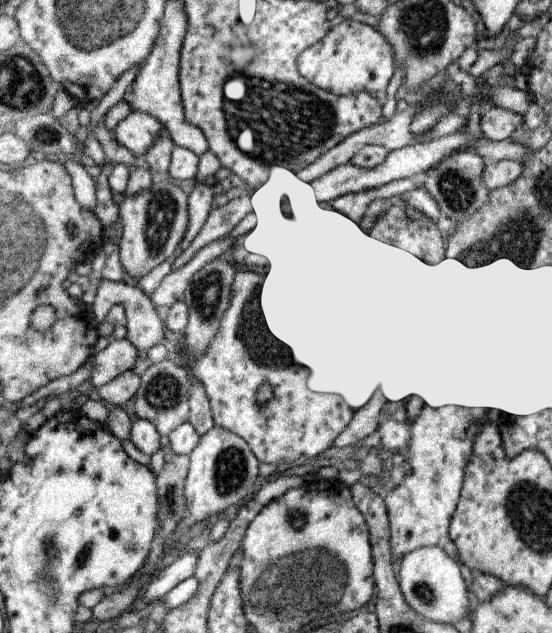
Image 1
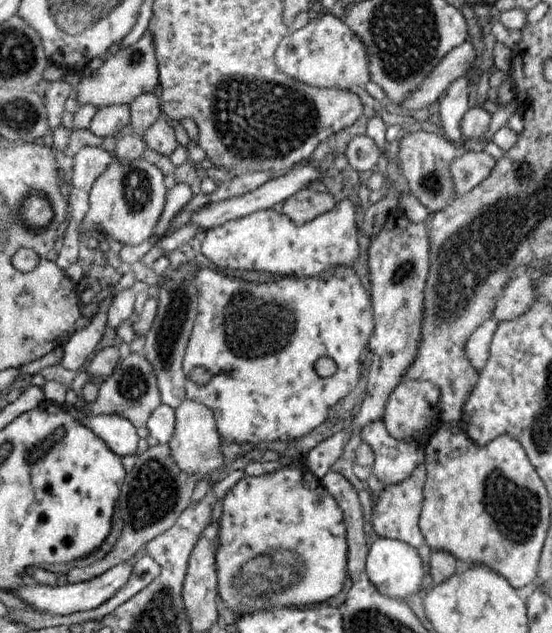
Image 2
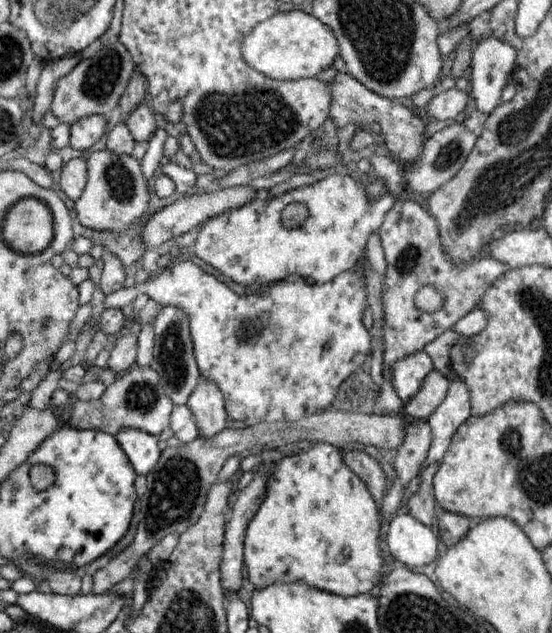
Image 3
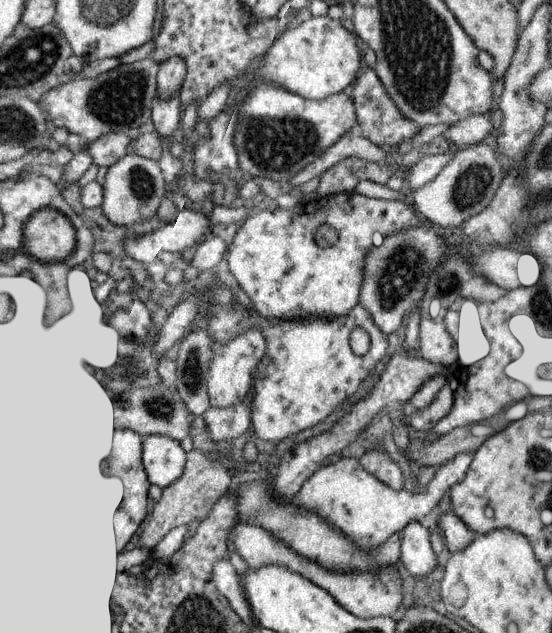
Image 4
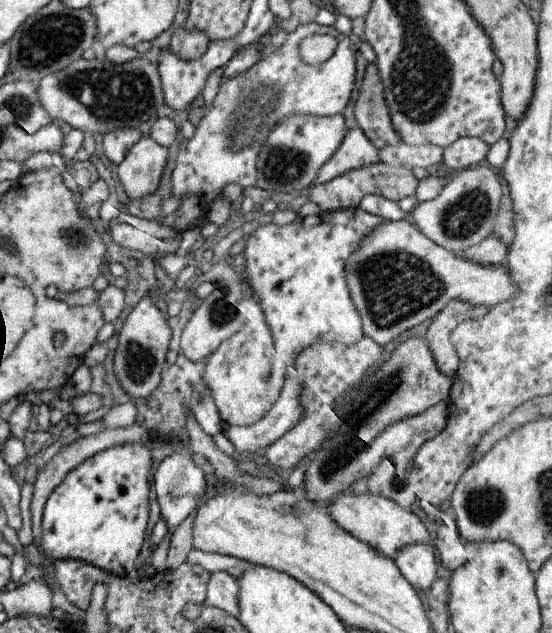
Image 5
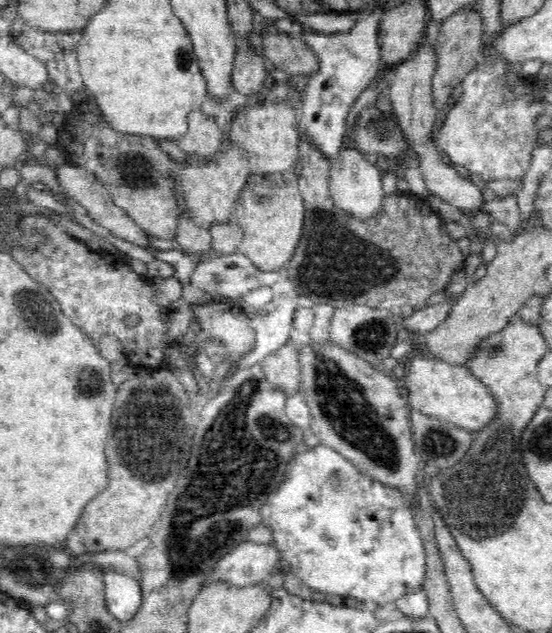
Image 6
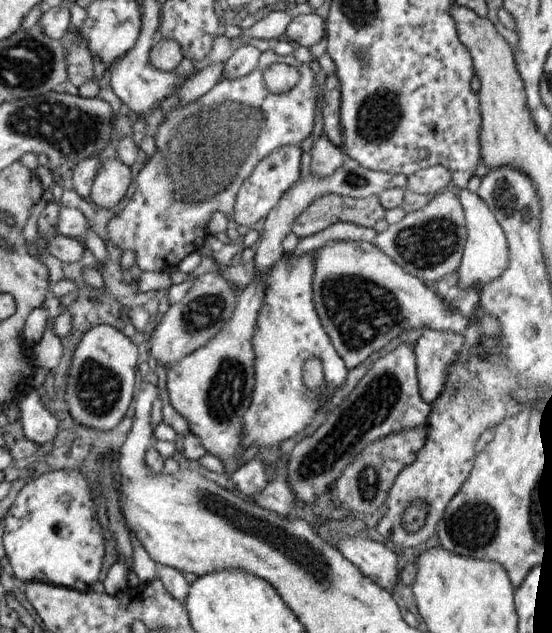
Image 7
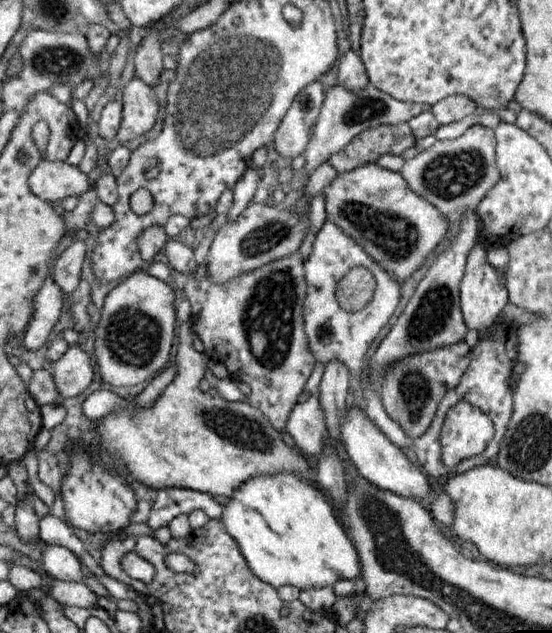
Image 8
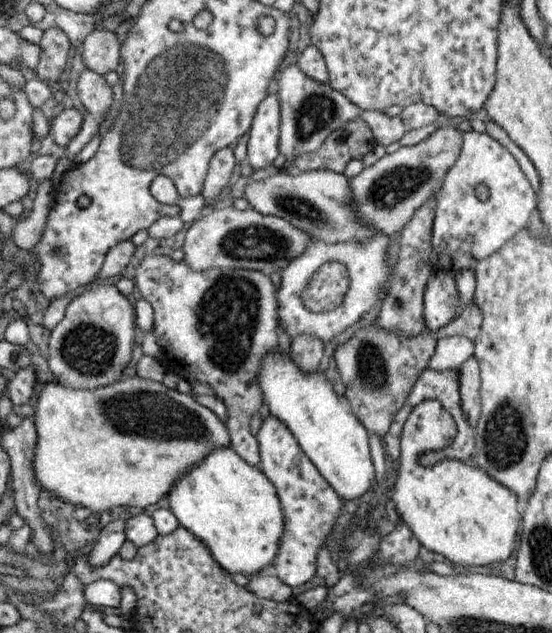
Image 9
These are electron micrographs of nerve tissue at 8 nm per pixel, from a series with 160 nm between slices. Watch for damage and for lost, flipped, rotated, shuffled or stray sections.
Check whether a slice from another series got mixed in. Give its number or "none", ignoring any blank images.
6

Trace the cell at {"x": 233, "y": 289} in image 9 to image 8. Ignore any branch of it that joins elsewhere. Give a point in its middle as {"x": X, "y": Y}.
{"x": 253, "y": 325}

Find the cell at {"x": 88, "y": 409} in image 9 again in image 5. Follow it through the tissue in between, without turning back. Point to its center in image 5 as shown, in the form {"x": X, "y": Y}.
{"x": 285, "y": 532}

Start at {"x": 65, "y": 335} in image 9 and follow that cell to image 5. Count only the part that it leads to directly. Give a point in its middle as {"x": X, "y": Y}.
{"x": 139, "y": 360}

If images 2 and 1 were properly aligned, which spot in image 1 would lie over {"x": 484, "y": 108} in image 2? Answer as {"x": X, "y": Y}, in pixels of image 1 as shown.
{"x": 499, "y": 110}

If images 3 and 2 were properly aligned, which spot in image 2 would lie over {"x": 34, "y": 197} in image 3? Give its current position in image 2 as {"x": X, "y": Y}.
{"x": 43, "y": 183}

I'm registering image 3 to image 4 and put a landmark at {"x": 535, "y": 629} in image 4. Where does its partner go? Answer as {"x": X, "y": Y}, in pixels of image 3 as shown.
{"x": 527, "y": 605}

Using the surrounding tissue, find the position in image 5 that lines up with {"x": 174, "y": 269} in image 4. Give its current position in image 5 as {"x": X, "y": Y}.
{"x": 190, "y": 293}

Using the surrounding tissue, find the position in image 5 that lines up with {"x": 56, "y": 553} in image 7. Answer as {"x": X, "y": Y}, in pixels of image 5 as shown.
{"x": 89, "y": 532}

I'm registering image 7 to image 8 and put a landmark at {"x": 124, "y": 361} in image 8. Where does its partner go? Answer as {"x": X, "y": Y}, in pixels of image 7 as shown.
{"x": 80, "y": 418}

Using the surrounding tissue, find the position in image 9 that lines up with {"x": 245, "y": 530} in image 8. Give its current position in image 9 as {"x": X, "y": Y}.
{"x": 208, "y": 536}

